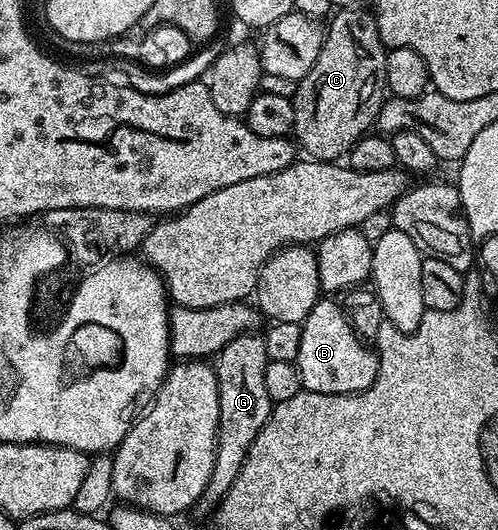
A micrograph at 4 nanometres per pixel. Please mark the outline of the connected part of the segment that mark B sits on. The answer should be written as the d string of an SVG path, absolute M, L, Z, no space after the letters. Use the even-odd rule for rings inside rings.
M332 298L316 301L314 310L306 314L302 330L302 342L298 345L296 369L303 391L318 394L346 394L365 392L378 374L379 360L371 347L352 329L339 303Z

